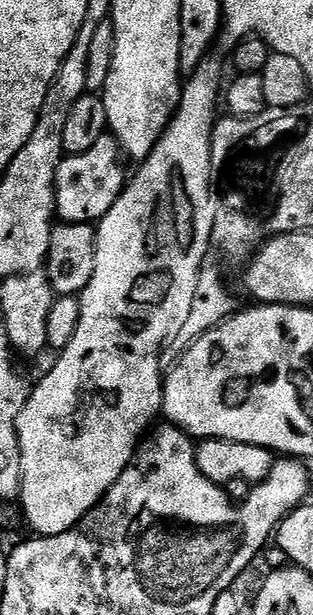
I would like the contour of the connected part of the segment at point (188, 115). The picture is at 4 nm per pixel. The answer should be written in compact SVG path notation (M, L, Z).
M212 58L205 59L199 68L187 77L180 94L180 104L176 107L176 115L168 124L168 129L160 136L160 140L154 146L154 150L139 165L136 177L127 181L123 194L110 206L110 210L96 228L96 257L94 258L94 278L86 285L78 299L80 301L80 321L74 330L71 342L56 356L56 365L40 380L37 388L33 387L28 394L28 401L24 403L24 409L18 414L16 433L20 443L20 495L18 503L24 507L24 516L28 524L33 528L37 537L57 536L66 534L66 530L76 527L80 519L89 510L95 508L103 500L105 494L122 478L122 474L128 469L128 464L136 455L142 437L157 423L156 415L161 415L164 406L164 381L162 379L162 365L160 354L164 351L169 340L176 336L186 318L193 309L194 294L198 287L200 268L210 252L211 232L213 223L212 203L210 192L214 183L214 159L212 156L212 127L216 124L218 113L216 103L221 103L222 84L216 77L216 64Z

